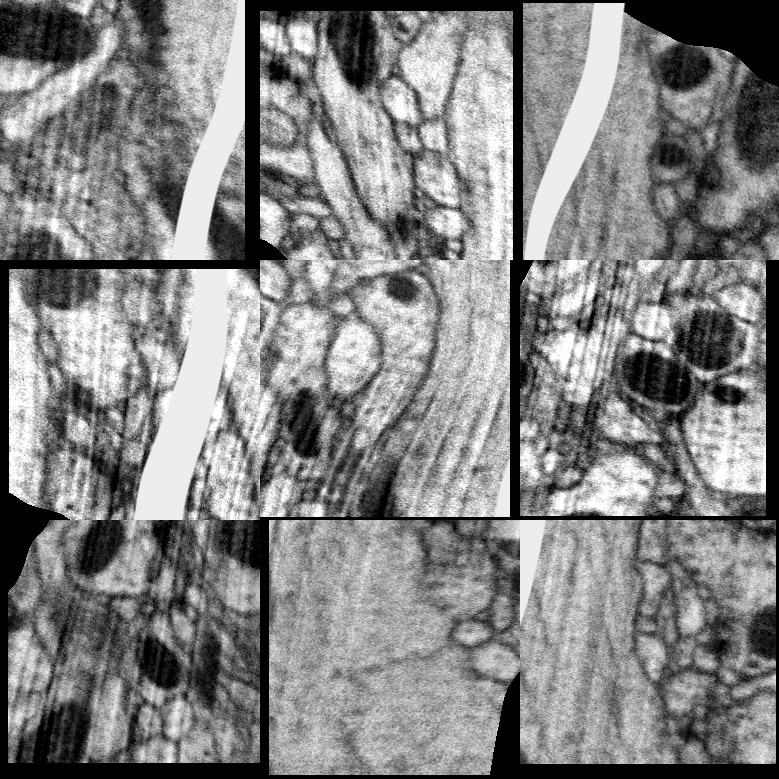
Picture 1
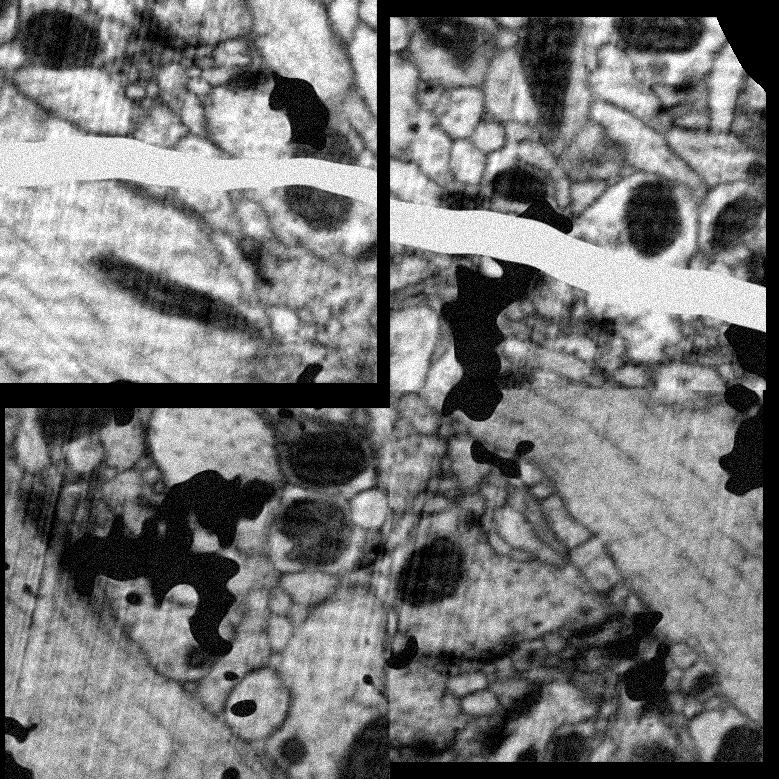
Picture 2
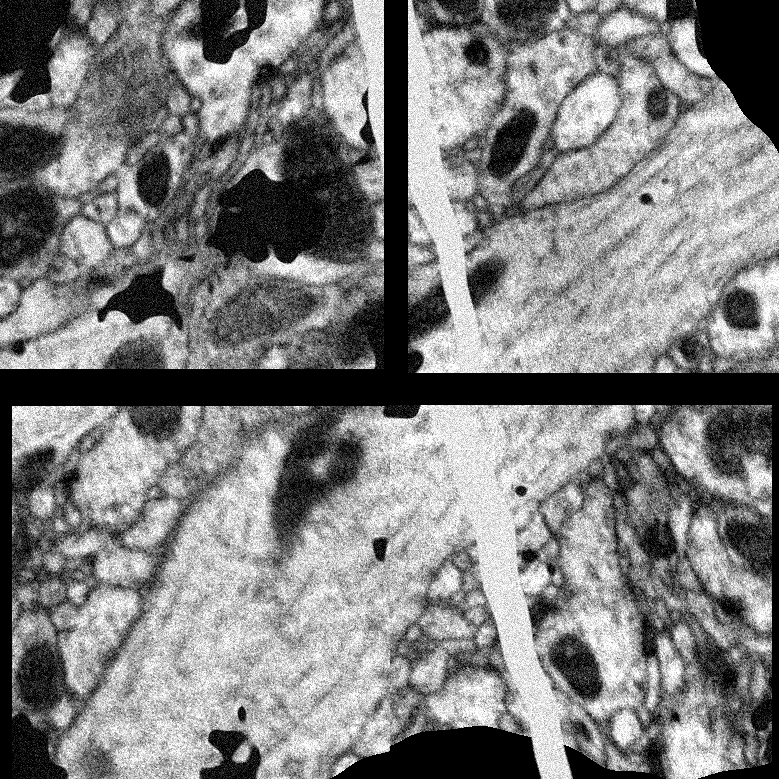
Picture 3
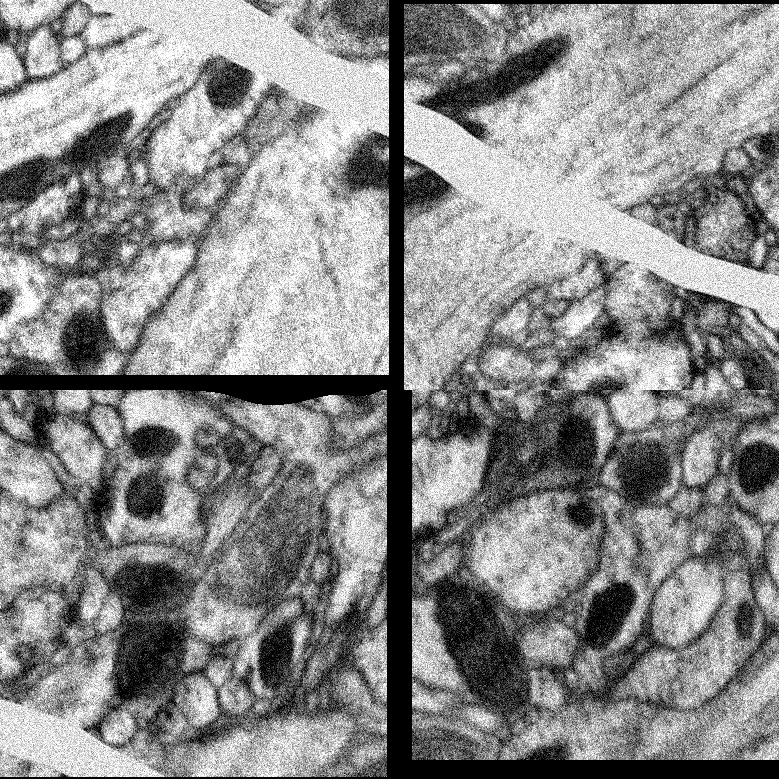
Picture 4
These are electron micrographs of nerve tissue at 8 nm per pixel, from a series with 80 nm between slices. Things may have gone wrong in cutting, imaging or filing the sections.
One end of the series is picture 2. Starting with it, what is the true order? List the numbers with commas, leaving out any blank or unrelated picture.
2, 1, 3, 4

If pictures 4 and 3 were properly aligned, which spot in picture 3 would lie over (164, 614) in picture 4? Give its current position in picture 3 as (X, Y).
(31, 174)

